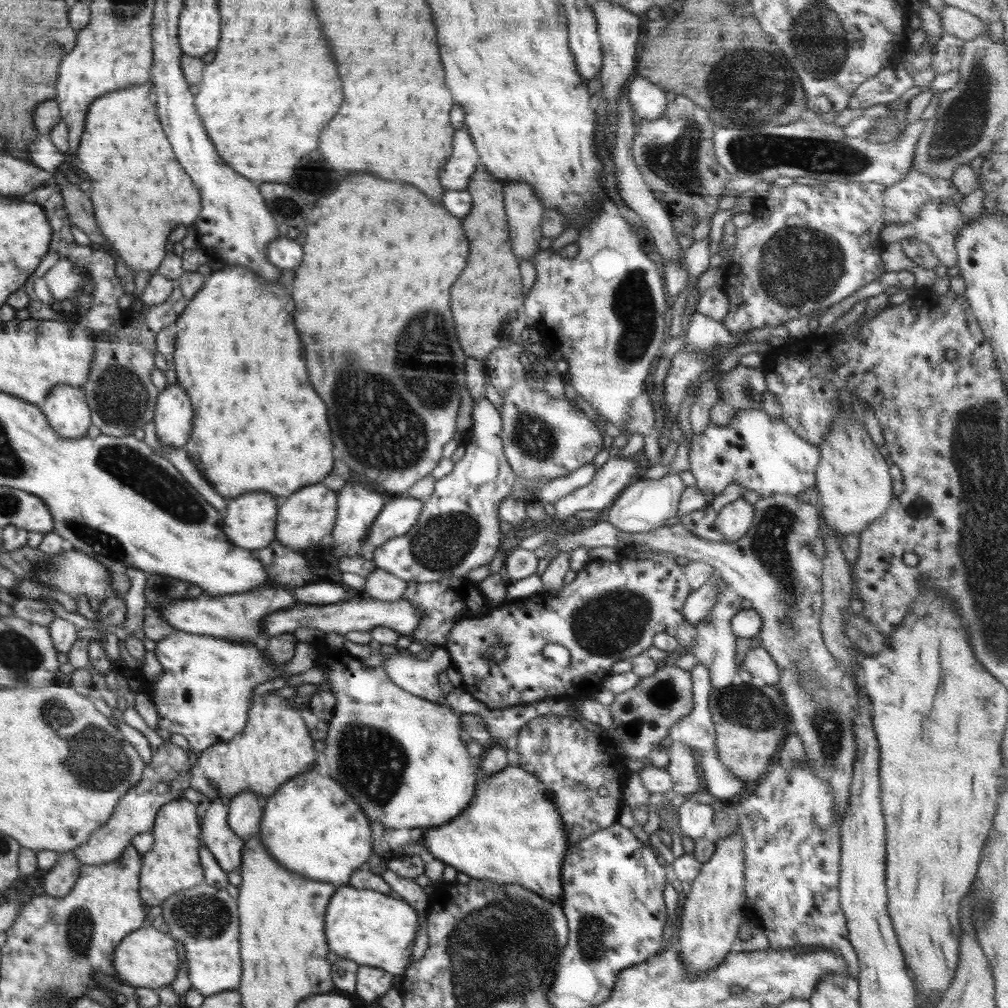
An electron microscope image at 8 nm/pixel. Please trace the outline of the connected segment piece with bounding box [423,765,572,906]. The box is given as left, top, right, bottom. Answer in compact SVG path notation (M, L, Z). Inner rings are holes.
M506 765L489 777L480 774L469 807L445 825L423 829L424 846L435 859L443 860L472 879L520 885L561 906L561 868L566 851L572 844L566 838L565 826L550 794L542 782L518 765Z

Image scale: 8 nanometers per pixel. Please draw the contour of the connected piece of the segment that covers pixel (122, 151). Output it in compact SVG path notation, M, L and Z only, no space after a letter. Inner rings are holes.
M150 82L127 86L99 97L89 106L85 132L77 150L77 164L82 168L92 184L92 204L96 212L96 222L106 237L112 251L116 251L128 268L135 273L150 270L156 272L164 258L164 240L172 228L184 224L189 226L198 218L202 210L202 201L192 179L176 162L167 134L162 132L160 116L156 113L156 101L153 100L153 87Z

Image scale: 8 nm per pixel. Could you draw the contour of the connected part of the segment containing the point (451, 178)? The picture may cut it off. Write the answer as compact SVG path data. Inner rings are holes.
M466 128L455 129L452 156L443 163L440 182L444 190L464 190L480 164L474 141Z

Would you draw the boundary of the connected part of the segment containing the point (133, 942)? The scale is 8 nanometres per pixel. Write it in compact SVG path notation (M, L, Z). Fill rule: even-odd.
M150 923L141 930L136 930L124 938L114 954L113 968L116 975L133 988L147 987L160 990L169 986L176 979L178 952L176 940L169 934L159 932Z

